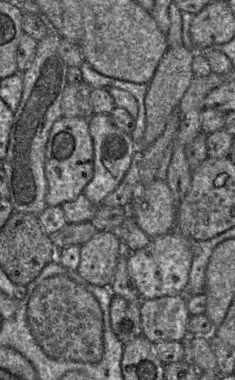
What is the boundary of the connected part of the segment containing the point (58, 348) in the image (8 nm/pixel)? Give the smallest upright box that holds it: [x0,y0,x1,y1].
[27,275,104,363]

